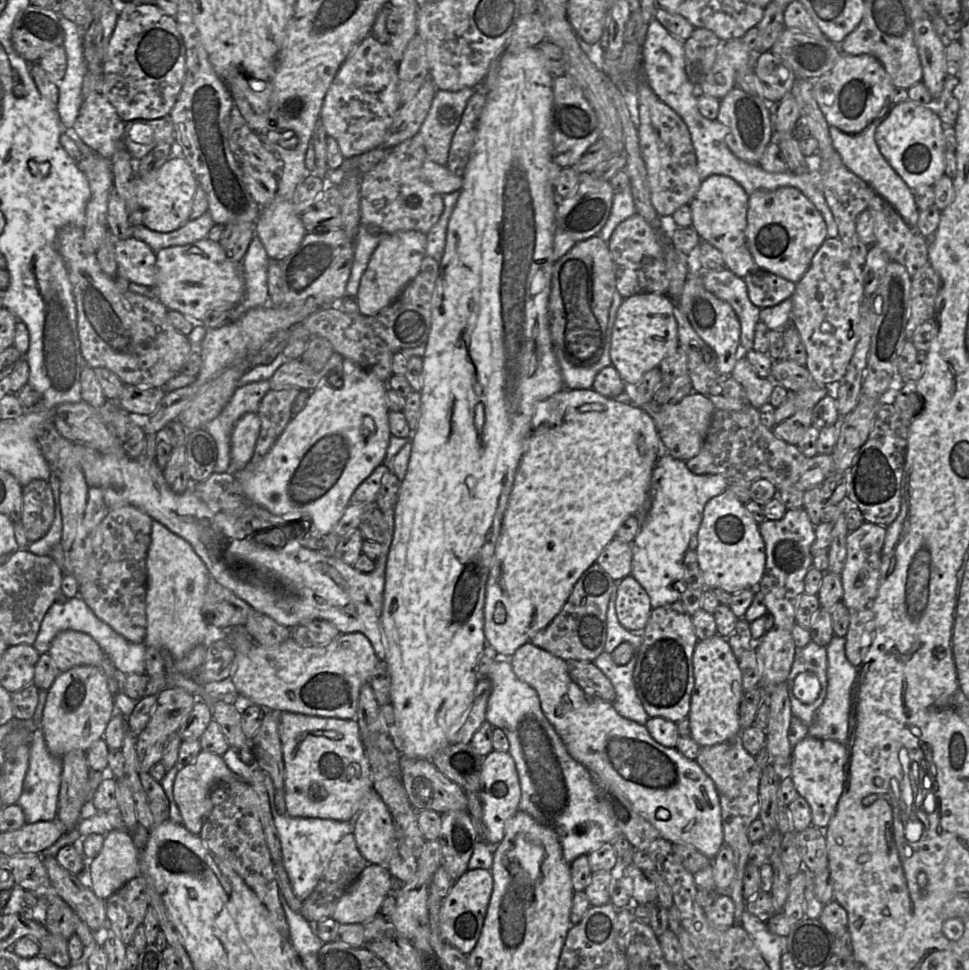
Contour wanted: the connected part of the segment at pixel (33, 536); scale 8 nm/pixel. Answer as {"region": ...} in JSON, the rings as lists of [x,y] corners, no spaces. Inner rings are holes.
{"region":[[[35,479],[22,488],[21,523],[29,543],[44,537],[55,515],[55,501],[48,481]]]}

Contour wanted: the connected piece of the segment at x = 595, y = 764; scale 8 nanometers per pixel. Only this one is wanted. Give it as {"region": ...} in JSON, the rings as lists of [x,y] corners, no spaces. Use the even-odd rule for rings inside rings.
{"region":[[[531,642],[519,647],[510,658],[510,663],[518,679],[537,692],[543,714],[577,762],[590,772],[595,772],[625,797],[633,809],[651,823],[663,838],[672,844],[692,846],[709,859],[715,858],[724,844],[720,801],[713,780],[696,760],[686,758],[677,748],[668,748],[658,743],[645,725],[622,717],[611,703],[600,698],[588,699],[586,693],[570,678],[566,661]]]}

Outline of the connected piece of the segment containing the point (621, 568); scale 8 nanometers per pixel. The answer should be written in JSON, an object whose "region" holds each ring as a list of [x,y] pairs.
{"region":[[[613,539],[601,552],[596,563],[616,582],[631,574],[632,545]]]}

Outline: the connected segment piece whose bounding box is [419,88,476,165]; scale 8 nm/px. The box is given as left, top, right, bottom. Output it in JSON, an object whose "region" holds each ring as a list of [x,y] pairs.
{"region":[[[475,89],[436,91],[432,106],[419,131],[427,160],[439,165],[447,164],[453,136]]]}

